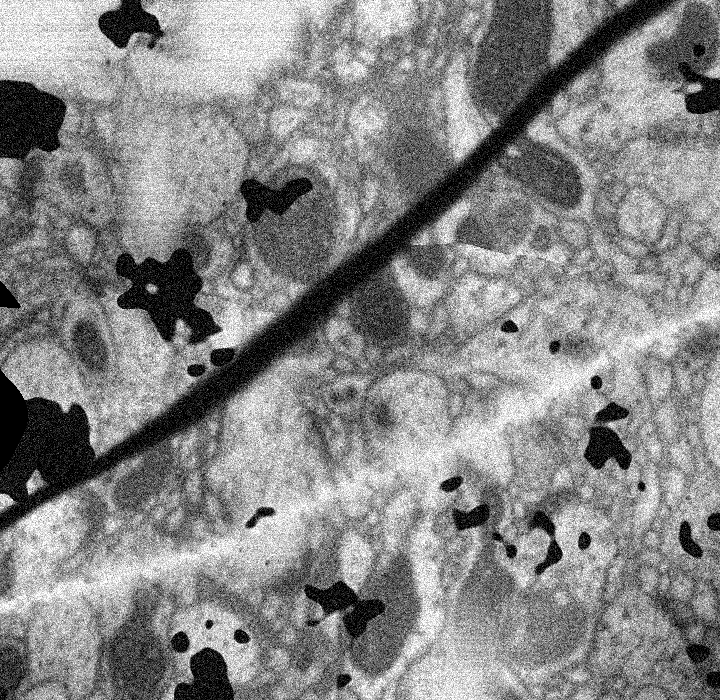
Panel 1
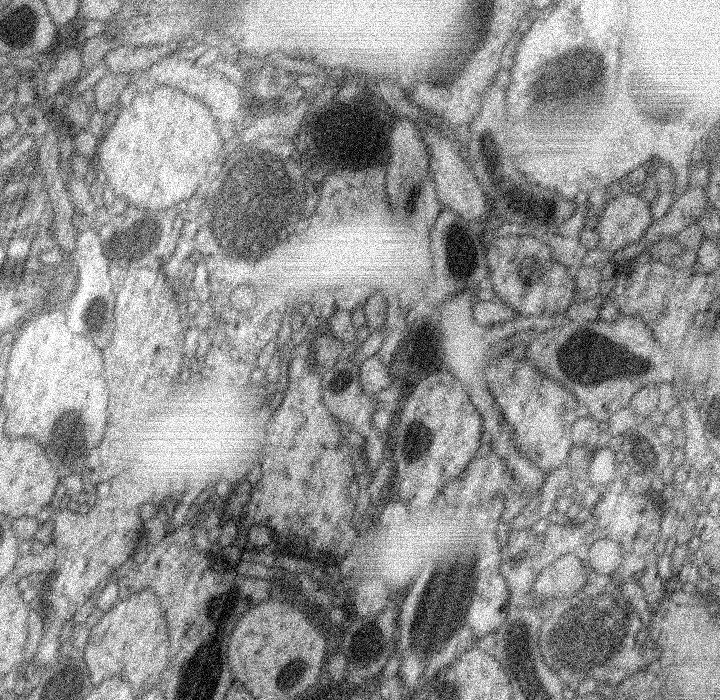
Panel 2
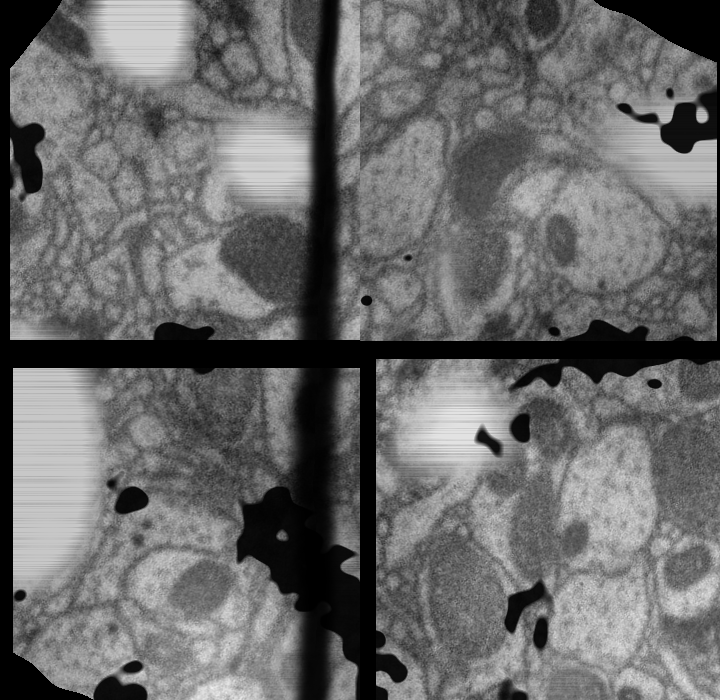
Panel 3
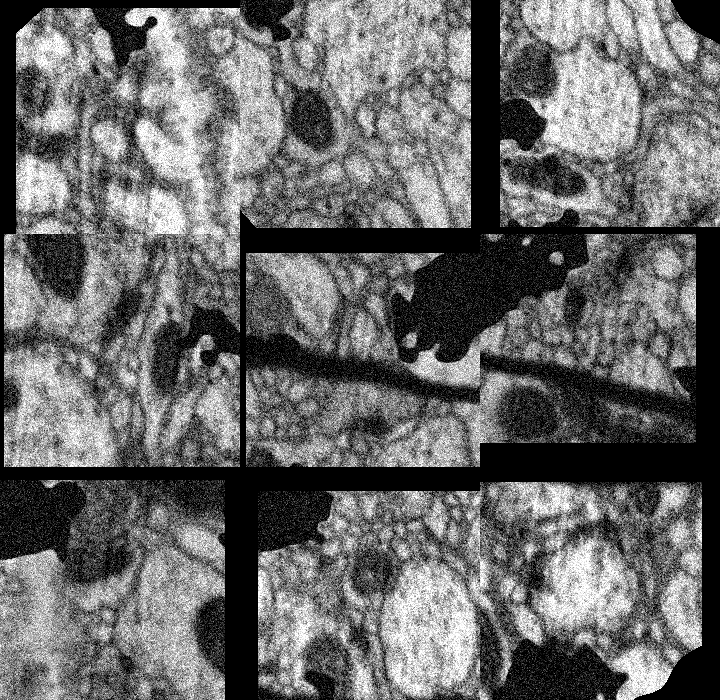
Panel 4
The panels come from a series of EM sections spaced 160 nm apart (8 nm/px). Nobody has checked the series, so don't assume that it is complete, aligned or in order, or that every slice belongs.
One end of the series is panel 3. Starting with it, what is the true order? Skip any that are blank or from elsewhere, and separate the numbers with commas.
3, 2, 1, 4

